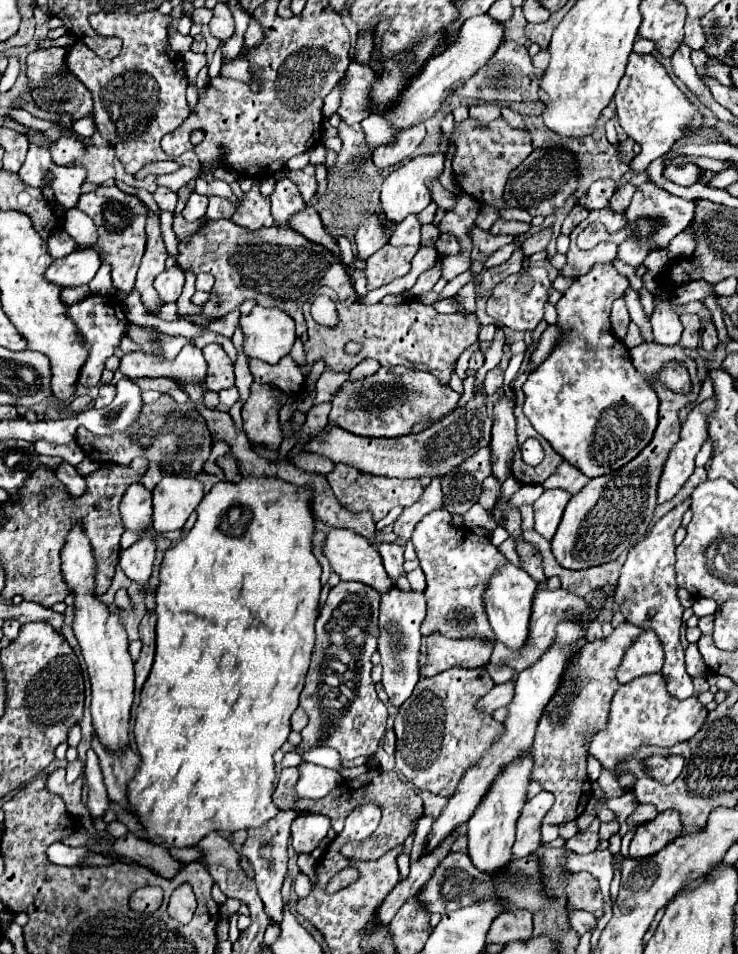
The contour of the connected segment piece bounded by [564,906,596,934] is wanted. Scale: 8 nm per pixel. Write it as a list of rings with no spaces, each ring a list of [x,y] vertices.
[[[564,906],[564,912],[566,912],[566,918],[568,922],[572,924],[572,928],[578,932],[578,934],[584,934],[586,930],[592,930],[596,926],[596,918],[590,914],[590,912],[584,912],[584,910],[568,910],[568,906]]]

